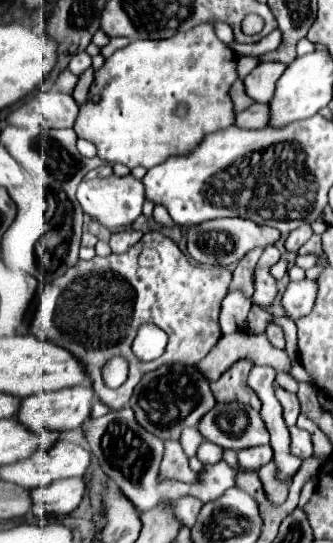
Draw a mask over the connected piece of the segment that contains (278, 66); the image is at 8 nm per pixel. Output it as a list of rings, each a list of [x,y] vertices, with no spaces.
[[[260,62],[244,78],[246,94],[254,102],[270,102],[274,98],[276,82],[278,82],[278,78],[282,76],[284,70],[286,70],[286,64],[282,64],[282,62]]]

